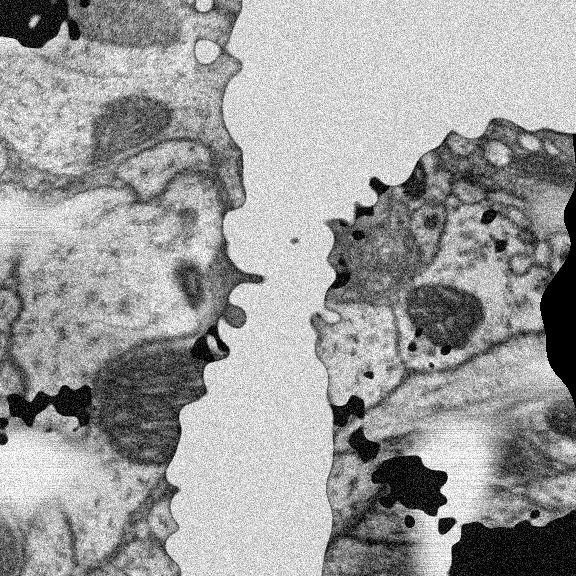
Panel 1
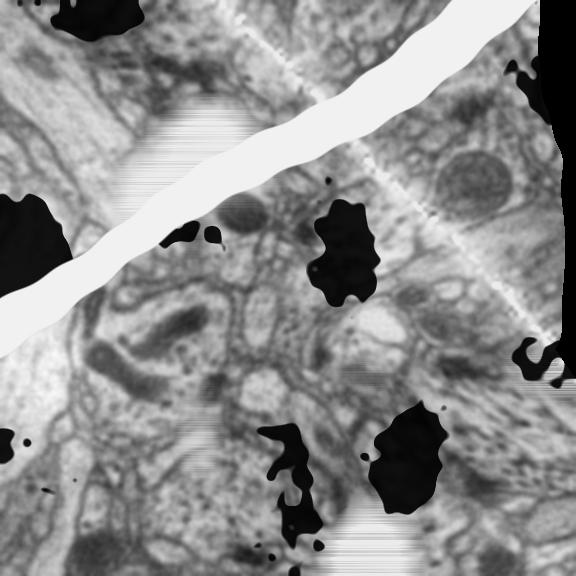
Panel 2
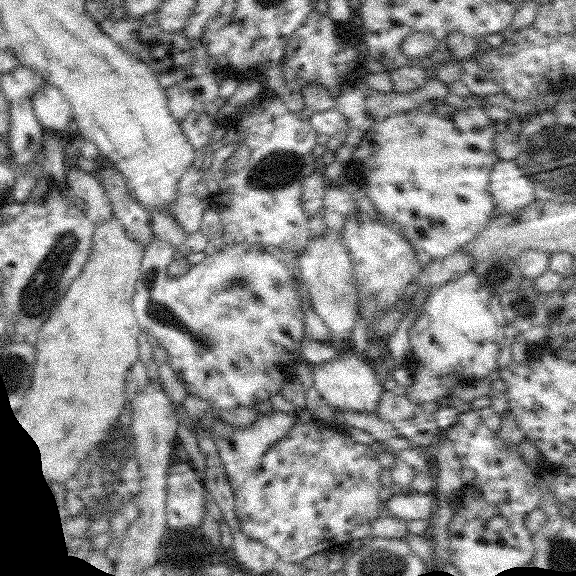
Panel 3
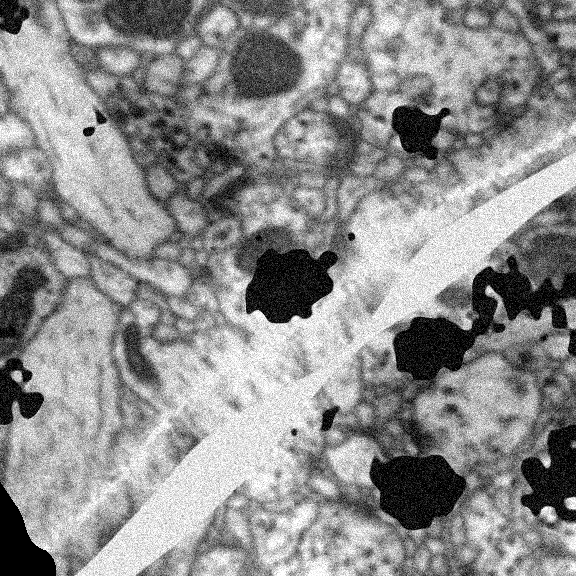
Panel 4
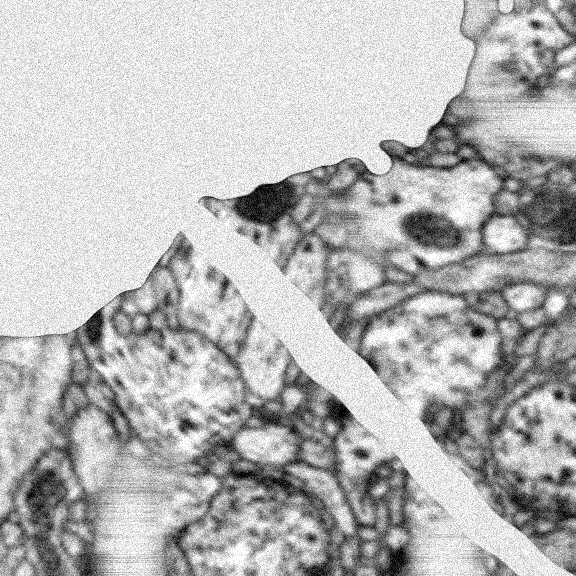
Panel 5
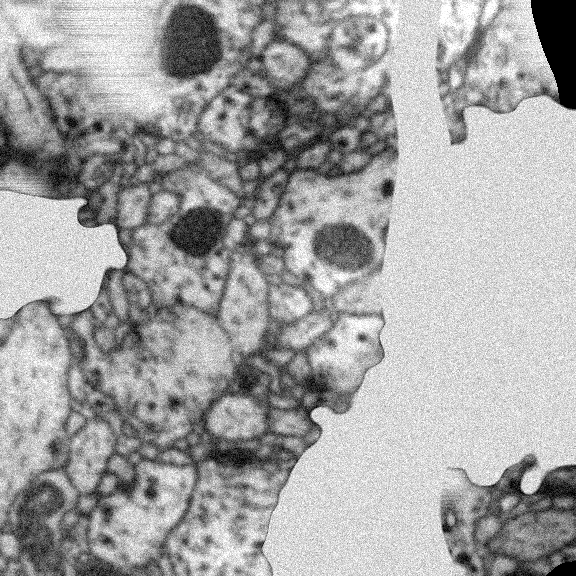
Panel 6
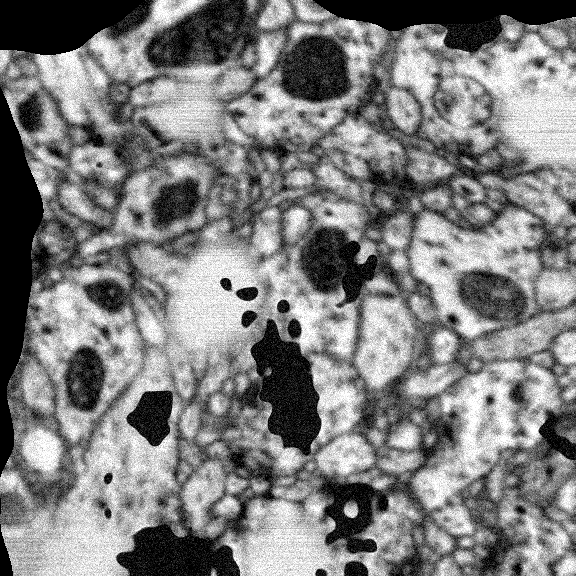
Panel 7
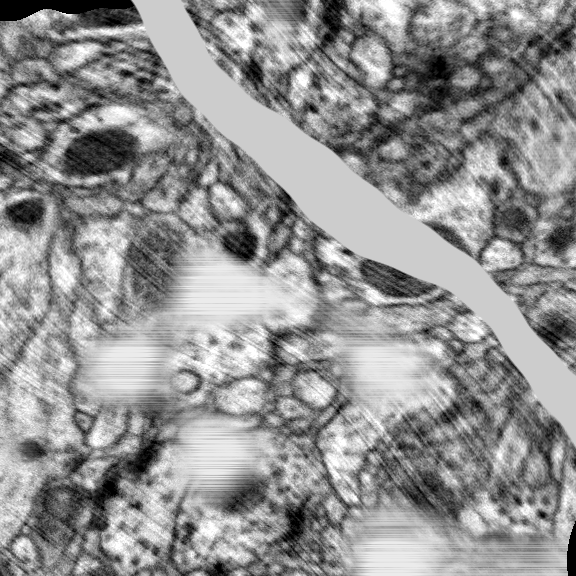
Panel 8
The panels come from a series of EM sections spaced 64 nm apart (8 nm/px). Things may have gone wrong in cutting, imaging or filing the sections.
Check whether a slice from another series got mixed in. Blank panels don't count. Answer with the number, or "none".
1

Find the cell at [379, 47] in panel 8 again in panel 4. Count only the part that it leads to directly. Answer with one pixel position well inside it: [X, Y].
[356, 88]

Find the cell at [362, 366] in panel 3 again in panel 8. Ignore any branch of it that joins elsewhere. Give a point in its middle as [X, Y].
[244, 396]

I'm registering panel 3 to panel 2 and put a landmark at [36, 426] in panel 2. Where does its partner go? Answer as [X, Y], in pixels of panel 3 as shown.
[109, 378]

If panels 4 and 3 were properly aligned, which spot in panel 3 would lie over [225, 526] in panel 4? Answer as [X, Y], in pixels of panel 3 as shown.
[187, 432]

